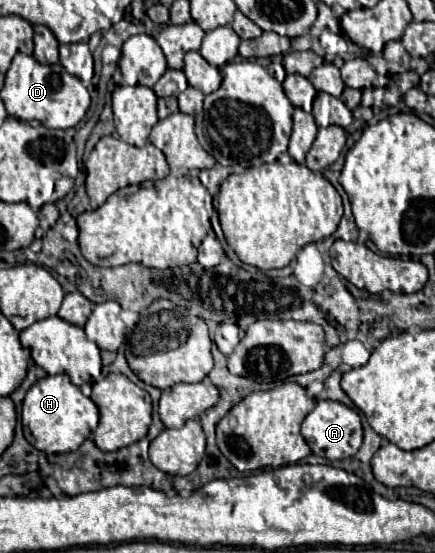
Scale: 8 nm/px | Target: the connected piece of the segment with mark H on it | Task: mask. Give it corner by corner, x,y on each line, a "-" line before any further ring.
47,375
39,379
25,395
21,412
22,424
29,427
35,437
35,449
43,453
69,453
77,451
79,445
95,431
99,421
97,405
81,393
71,379
61,375

